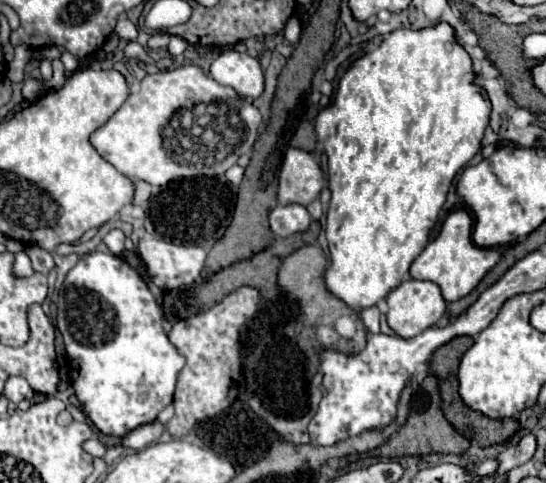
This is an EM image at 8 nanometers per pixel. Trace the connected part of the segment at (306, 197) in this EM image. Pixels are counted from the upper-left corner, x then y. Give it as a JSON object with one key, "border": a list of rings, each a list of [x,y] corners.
{"border":[[[288,147],[280,171],[278,201],[308,205],[318,199],[324,187],[324,175],[318,161],[304,149]]]}

